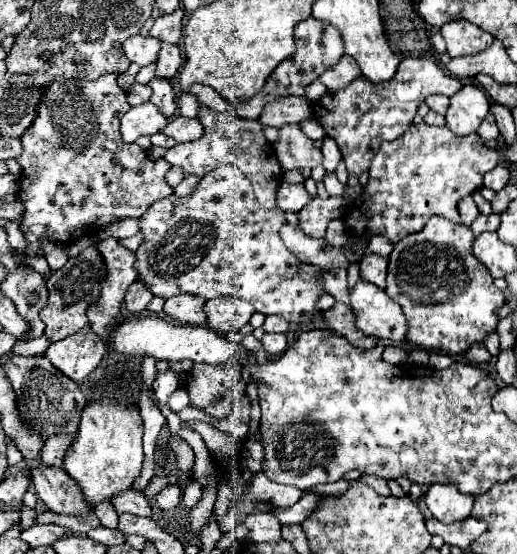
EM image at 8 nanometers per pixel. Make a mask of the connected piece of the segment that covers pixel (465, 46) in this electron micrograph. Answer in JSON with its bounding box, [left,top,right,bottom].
[440,19,494,57]

